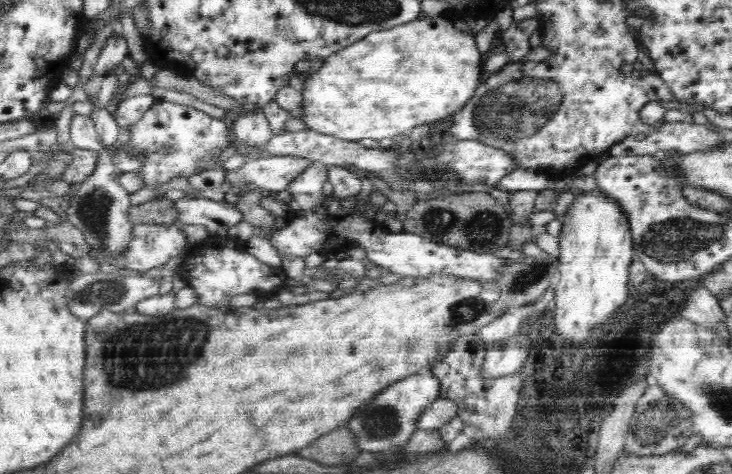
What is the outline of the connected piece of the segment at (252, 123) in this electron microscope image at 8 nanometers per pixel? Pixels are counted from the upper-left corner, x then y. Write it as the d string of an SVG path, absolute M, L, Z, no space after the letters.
M248 107L248 111L245 115L239 115L230 126L233 136L247 146L266 146L274 134L262 107Z

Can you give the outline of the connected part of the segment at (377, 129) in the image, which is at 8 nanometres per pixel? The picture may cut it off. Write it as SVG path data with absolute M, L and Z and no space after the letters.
M440 16L412 19L388 30L376 30L328 56L318 74L306 80L300 118L308 130L332 134L347 141L370 138L384 144L396 134L406 134L406 130L415 126L434 124L447 119L448 114L460 112L485 76L482 74L484 61L476 46L475 35L468 36L456 30L452 22Z

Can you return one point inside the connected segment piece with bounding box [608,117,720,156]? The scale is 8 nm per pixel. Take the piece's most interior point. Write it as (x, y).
(684, 135)

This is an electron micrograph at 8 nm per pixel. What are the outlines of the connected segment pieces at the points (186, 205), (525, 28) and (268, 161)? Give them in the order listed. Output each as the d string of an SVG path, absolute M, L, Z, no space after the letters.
M185 197L174 202L174 205L178 211L177 220L182 224L200 224L206 226L211 234L221 237L226 237L228 229L243 220L243 214L226 200Z
M524 18L520 22L513 20L510 27L501 34L505 43L505 51L510 61L521 65L521 61L528 56L532 50L530 36L538 28L538 21L534 18Z
M290 155L252 156L237 170L225 171L225 187L259 189L273 194L287 186L314 160Z

